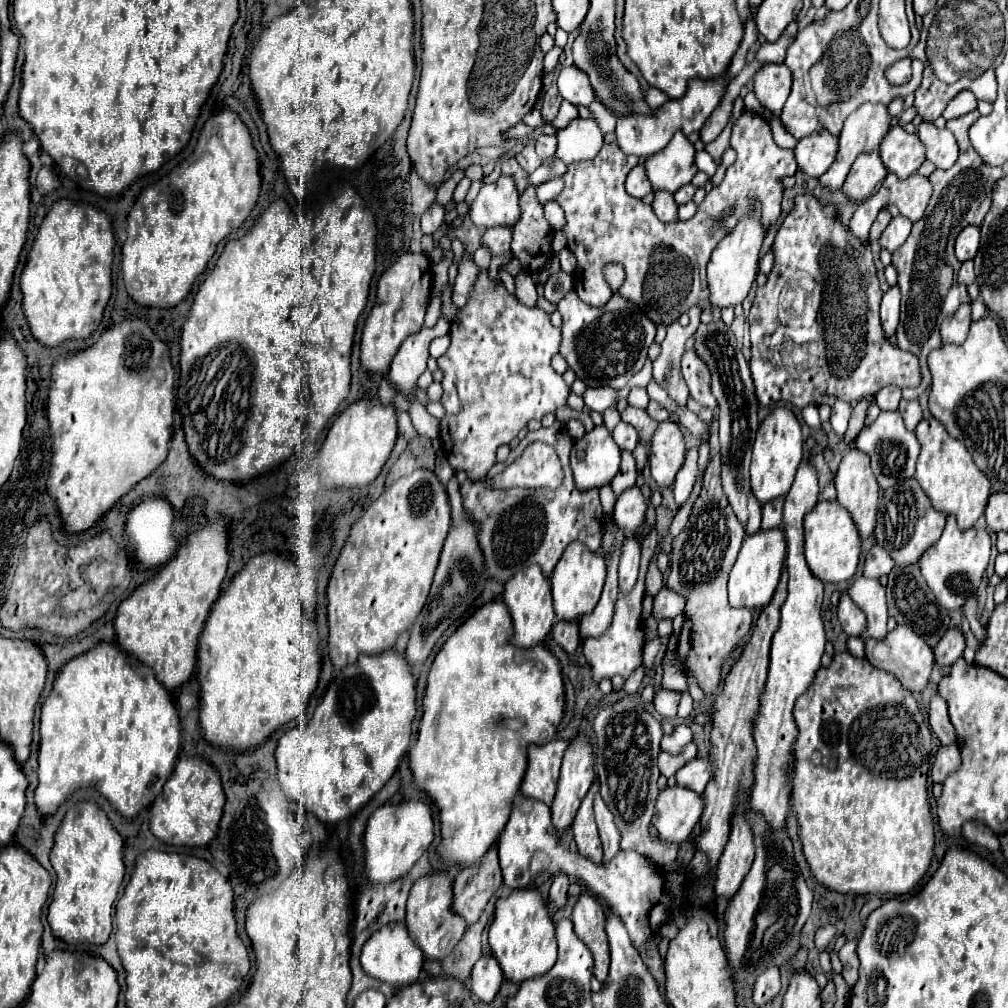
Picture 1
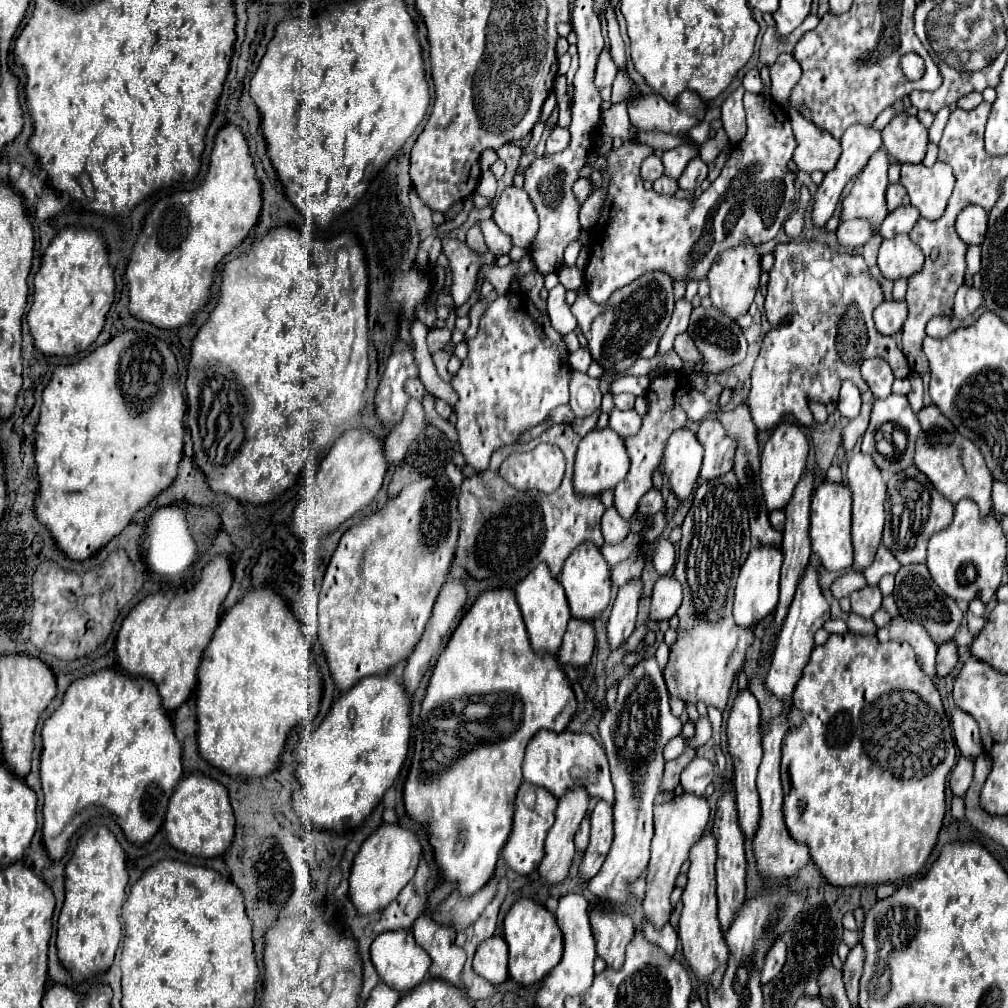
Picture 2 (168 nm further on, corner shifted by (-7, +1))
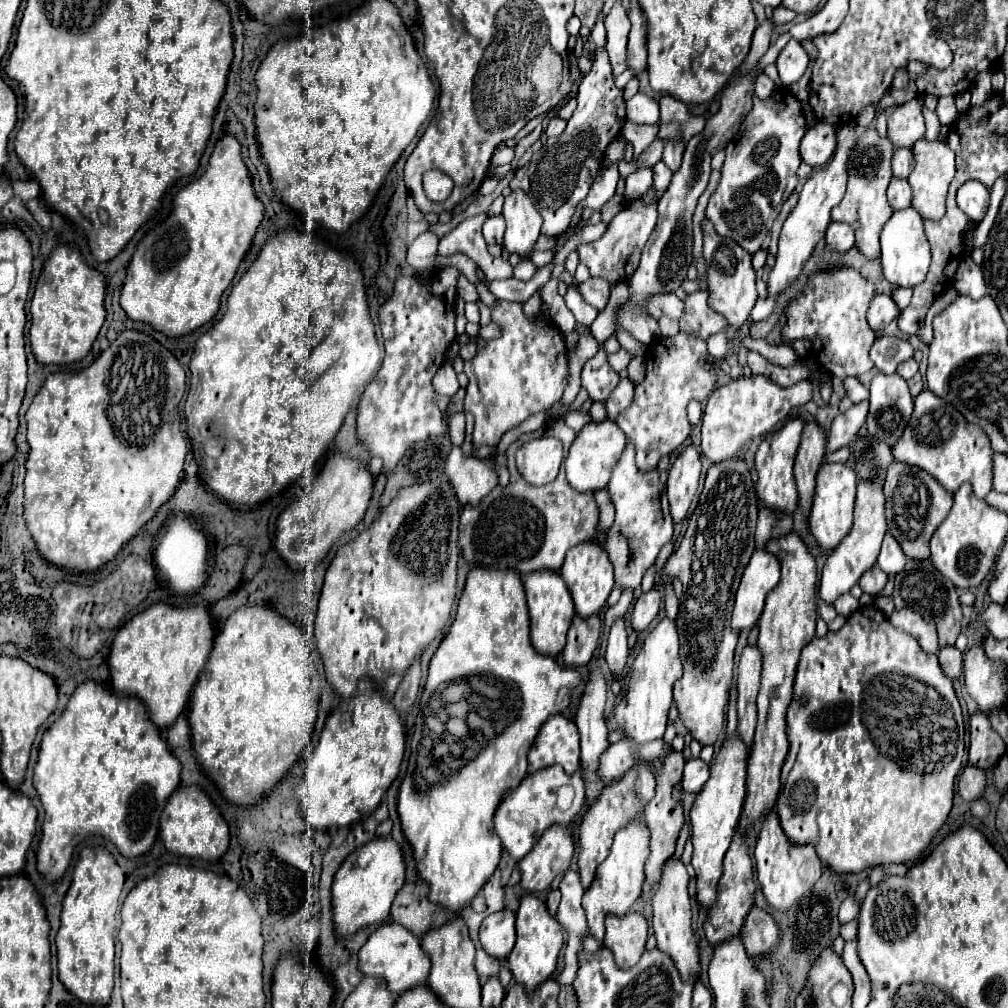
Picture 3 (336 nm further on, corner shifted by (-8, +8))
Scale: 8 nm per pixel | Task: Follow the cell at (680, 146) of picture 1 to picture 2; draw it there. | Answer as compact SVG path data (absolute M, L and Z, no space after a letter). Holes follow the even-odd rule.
M680 145L680 147L674 147L670 151L666 151L662 155L662 161L664 161L664 175L672 177L672 179L678 179L684 171L684 167L688 165L688 161L692 157L696 157L698 151L692 147L692 145Z

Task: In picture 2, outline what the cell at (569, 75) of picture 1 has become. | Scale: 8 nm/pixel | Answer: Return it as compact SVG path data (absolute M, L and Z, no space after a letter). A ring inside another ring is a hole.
M606 47L606 49L604 49L604 53L600 55L598 65L596 65L596 77L594 77L596 87L600 87L600 89L602 89L602 87L612 85L612 81L614 81L616 73L618 73L618 67L616 67L616 63L612 61L610 47Z

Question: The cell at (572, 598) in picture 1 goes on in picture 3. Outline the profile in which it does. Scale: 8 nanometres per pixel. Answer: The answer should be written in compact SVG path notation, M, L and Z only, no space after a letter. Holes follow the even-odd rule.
M581 542L581 544L573 546L565 556L561 576L563 576L571 596L575 600L575 612L579 616L597 614L605 606L605 602L609 598L609 592L611 592L611 588L615 584L615 580L613 580L613 564L609 560L609 554L597 542Z

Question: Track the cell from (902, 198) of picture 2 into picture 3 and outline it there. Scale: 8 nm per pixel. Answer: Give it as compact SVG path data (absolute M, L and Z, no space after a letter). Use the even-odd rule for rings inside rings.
M897 148L893 154L893 176L907 178L913 170L913 152L911 148Z

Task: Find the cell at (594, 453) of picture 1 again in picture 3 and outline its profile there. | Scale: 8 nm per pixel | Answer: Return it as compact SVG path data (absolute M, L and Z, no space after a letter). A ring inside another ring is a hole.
M603 420L603 422L589 422L575 438L575 442L571 444L569 456L565 460L565 468L567 468L567 480L571 484L571 488L575 488L577 492L595 492L607 486L609 482L609 474L611 468L617 464L617 460L621 458L623 450L627 446L627 438L625 434L617 428L615 422L611 420Z

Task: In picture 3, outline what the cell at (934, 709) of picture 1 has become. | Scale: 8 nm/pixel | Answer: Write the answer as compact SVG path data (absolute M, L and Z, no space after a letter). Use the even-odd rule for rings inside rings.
M973 712L969 716L969 762L977 768L993 768L1007 752L1003 738L993 730L987 714Z

